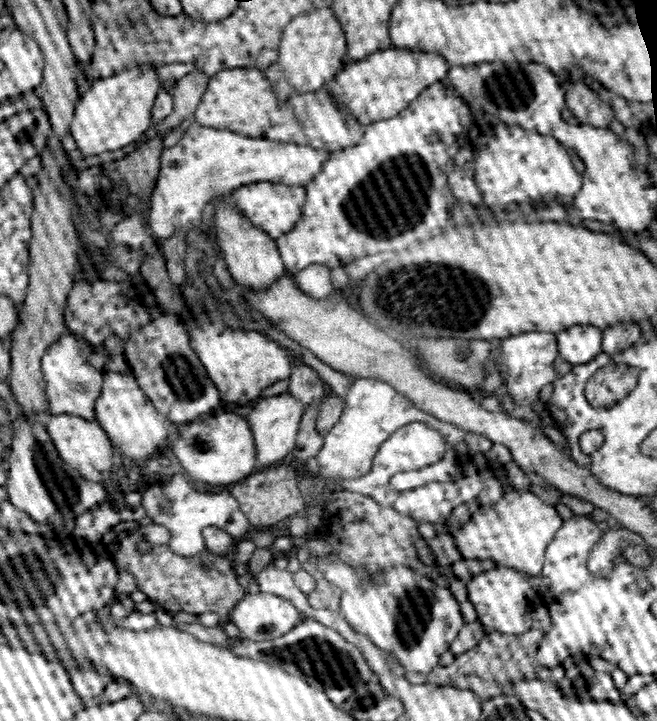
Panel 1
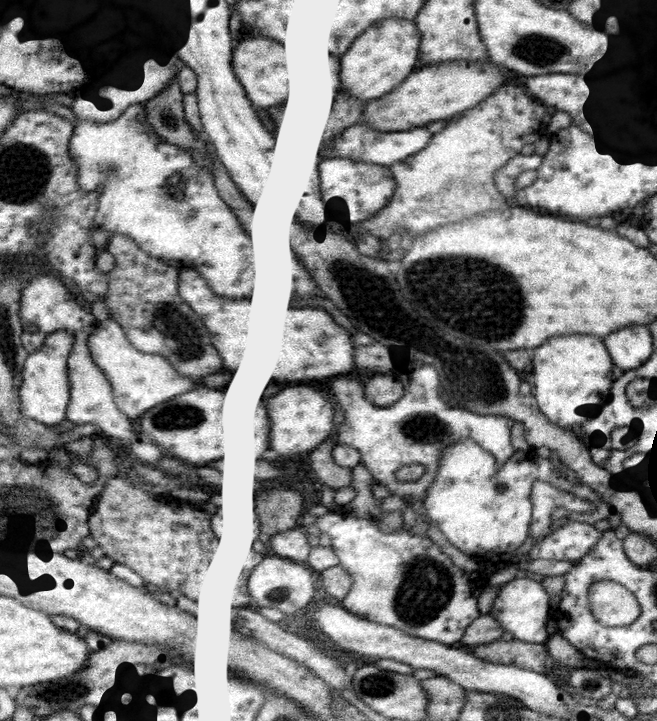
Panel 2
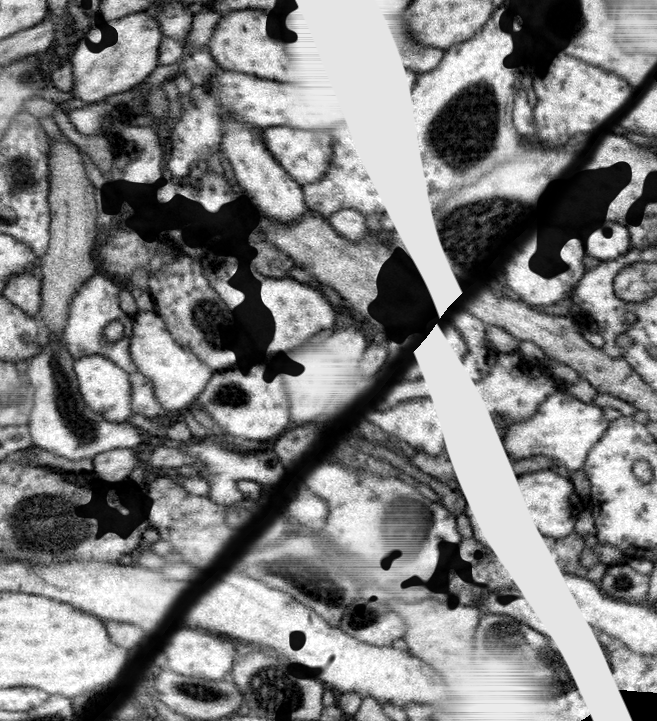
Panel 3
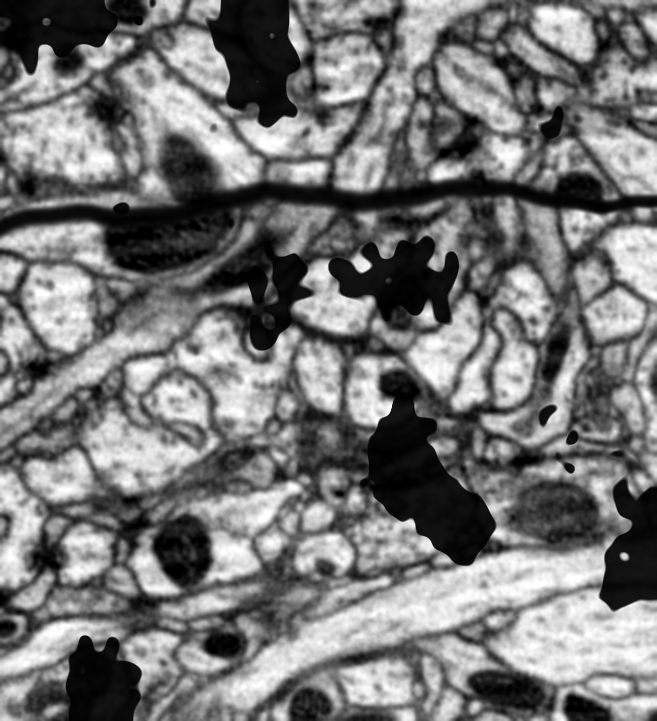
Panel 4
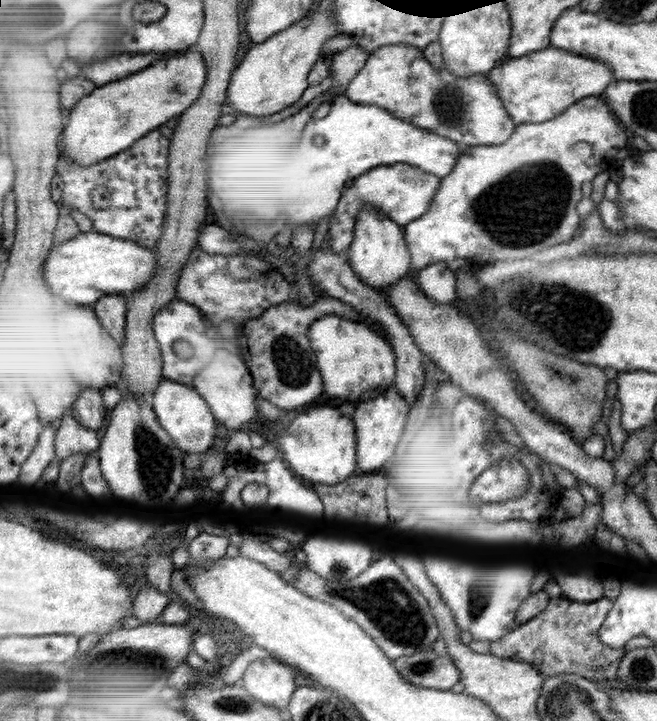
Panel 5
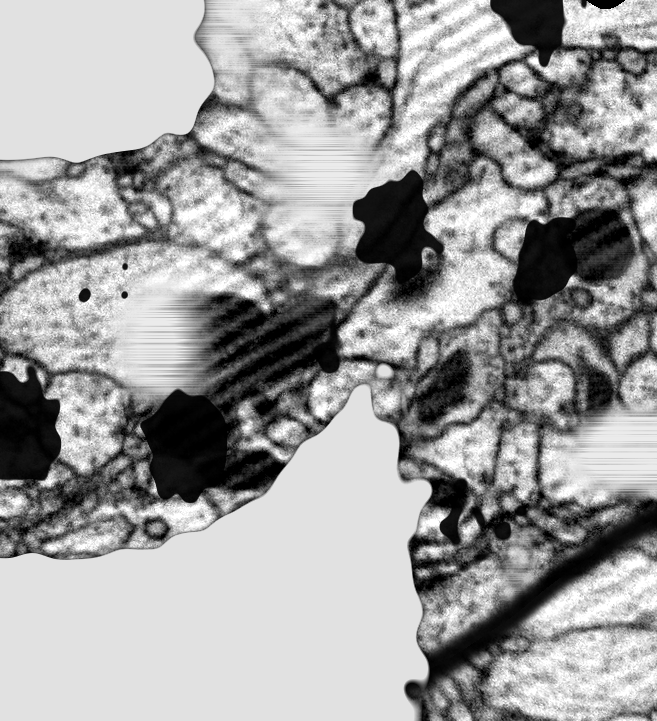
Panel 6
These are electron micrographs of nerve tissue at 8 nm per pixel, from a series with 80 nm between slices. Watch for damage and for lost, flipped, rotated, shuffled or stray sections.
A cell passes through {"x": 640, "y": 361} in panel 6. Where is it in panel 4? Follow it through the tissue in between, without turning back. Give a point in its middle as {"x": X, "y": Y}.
{"x": 616, "y": 315}

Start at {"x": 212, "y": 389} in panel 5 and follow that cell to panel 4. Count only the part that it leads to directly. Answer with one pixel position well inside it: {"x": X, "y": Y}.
{"x": 436, "y": 357}

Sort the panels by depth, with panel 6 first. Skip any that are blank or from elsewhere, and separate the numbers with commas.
6, 2, 4, 3, 1, 5

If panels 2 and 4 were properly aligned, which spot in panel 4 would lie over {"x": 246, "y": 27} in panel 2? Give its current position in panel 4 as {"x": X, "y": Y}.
{"x": 372, "y": 22}

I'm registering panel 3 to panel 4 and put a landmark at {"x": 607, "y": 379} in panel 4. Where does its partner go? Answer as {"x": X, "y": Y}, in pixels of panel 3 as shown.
{"x": 3, "y": 390}

